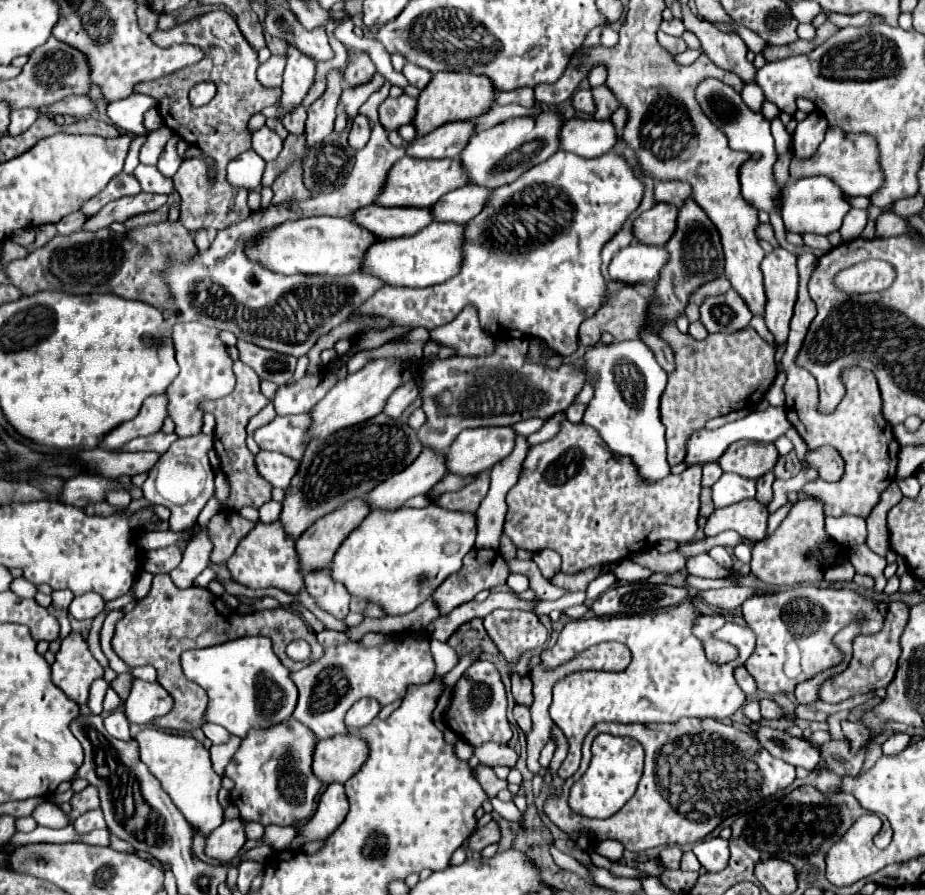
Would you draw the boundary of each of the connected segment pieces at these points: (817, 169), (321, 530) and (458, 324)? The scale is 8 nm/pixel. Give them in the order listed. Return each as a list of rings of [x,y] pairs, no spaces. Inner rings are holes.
[[[836,126],[828,128],[824,142],[818,146],[818,150],[810,158],[792,156],[790,176],[794,180],[806,178],[806,176],[828,176],[848,196],[870,196],[882,184],[876,144],[872,144],[868,136],[850,136],[842,128],[836,128]]]
[[[352,500],[352,504],[344,504],[344,508],[340,508],[336,512],[330,512],[328,516],[322,516],[320,520],[316,520],[316,524],[312,524],[304,532],[304,536],[300,536],[296,540],[296,554],[298,554],[298,560],[300,560],[302,576],[306,576],[310,572],[316,572],[316,570],[328,568],[336,548],[368,516],[368,512],[370,512],[370,508],[368,508],[368,504],[364,504],[364,500]]]
[[[466,308],[466,312],[460,312],[460,316],[450,324],[432,330],[430,340],[454,348],[458,356],[476,358],[476,356],[488,356],[496,350],[494,336],[488,336],[480,328],[474,308]]]

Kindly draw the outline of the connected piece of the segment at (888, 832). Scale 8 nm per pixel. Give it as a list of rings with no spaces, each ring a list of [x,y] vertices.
[[[880,814],[879,817],[883,824],[880,832],[874,837],[873,841],[877,847],[886,848],[892,840],[893,830],[885,816]]]

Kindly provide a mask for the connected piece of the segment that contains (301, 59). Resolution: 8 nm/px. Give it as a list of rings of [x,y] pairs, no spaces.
[[[286,46],[286,70],[282,82],[282,106],[268,106],[262,110],[266,118],[282,118],[288,110],[296,108],[314,82],[314,60],[304,56],[298,48]]]

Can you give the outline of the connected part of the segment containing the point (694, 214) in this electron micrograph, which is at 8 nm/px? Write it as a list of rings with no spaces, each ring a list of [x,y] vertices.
[[[688,198],[678,208],[676,230],[674,230],[672,238],[664,244],[664,248],[668,252],[668,262],[660,270],[660,278],[658,278],[658,282],[654,286],[654,294],[648,302],[646,324],[640,332],[640,338],[644,344],[652,346],[652,352],[654,352],[658,364],[670,374],[676,370],[674,350],[670,348],[670,344],[666,340],[660,338],[658,324],[660,326],[672,324],[678,316],[684,314],[684,310],[688,306],[688,298],[694,294],[694,290],[698,290],[702,284],[716,280],[724,274],[724,252],[722,252],[722,244],[720,244],[720,236],[718,236],[716,226],[712,224],[712,220],[706,216],[706,212],[692,198]]]

